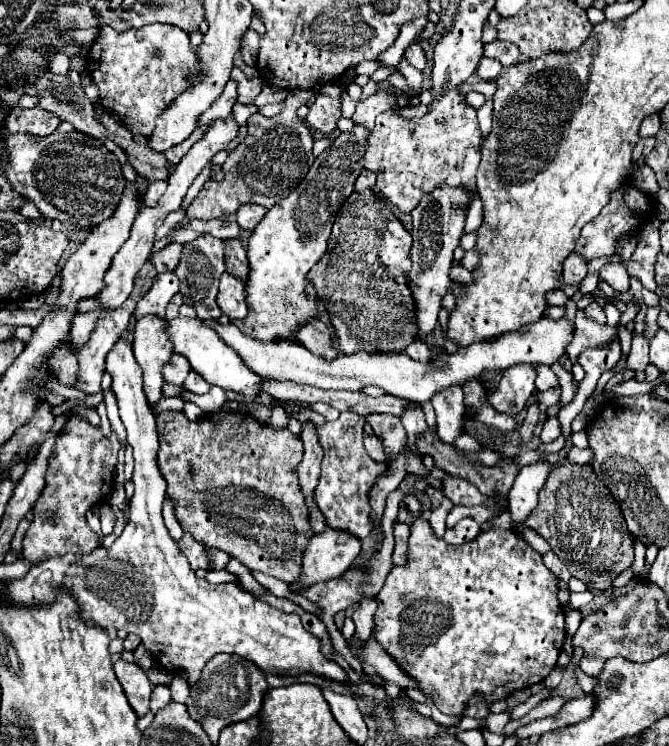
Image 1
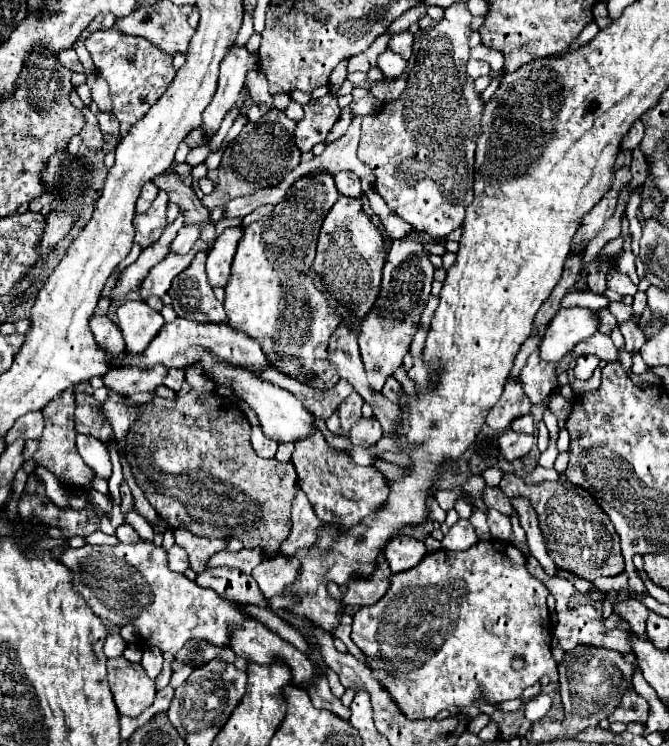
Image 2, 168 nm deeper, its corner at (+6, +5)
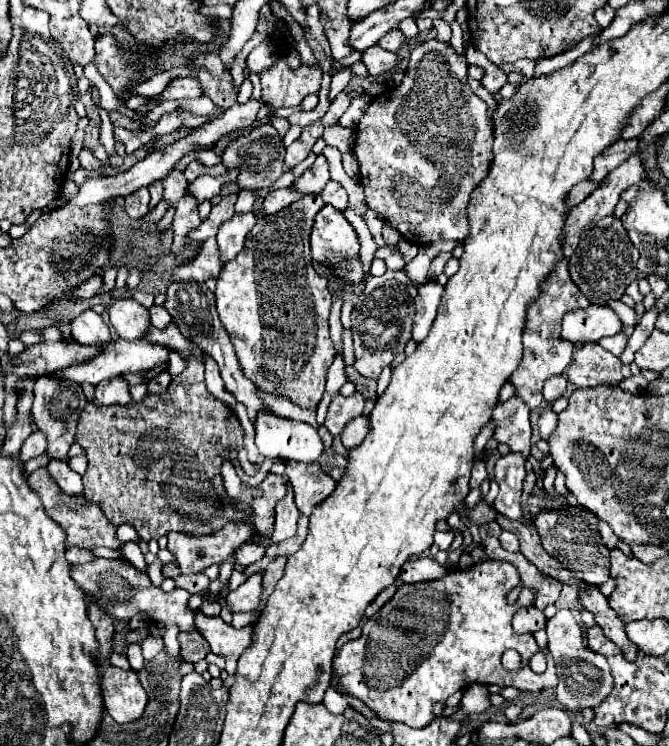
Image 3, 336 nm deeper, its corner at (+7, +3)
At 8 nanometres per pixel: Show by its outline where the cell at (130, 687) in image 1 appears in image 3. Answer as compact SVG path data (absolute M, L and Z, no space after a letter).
M113 665L107 667L103 671L101 689L105 709L117 723L139 719L149 703L149 695L145 695L145 689L137 679L137 671L133 669L121 669Z

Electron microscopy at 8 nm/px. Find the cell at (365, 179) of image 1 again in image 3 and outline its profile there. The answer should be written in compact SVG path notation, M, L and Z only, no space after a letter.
M329 181L327 187L321 191L321 197L325 203L333 205L335 209L345 211L345 207L347 207L347 191L337 181Z

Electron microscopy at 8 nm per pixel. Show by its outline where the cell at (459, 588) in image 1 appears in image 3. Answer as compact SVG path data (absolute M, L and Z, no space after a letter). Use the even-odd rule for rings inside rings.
M487 559L485 563L471 565L469 569L449 567L445 579L435 579L433 583L415 583L407 585L403 583L393 599L385 603L373 617L367 619L363 625L363 633L359 639L347 641L339 653L333 659L333 669L339 675L339 683L343 689L355 697L359 697L367 707L371 707L381 719L385 721L401 721L409 727L421 729L427 727L435 715L433 705L445 703L449 695L455 691L467 689L471 683L481 685L497 685L497 687L509 687L515 685L523 691L543 691L557 685L555 675L555 663L547 661L547 671L543 675L535 675L529 667L529 659L541 651L537 645L533 633L517 635L513 631L511 619L519 609L533 607L537 591L531 587L523 587L521 595L517 599L517 607L501 605L505 595L521 585L519 571L507 563L507 561L495 561ZM505 649L517 649L523 657L523 669L517 673L507 673L501 667L501 655Z

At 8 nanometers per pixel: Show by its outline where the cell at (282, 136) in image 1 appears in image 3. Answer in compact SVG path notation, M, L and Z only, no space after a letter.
M257 125L245 137L235 139L223 151L223 165L227 169L239 167L239 177L237 177L239 189L243 189L243 191L269 189L283 175L283 161L285 161L283 157L285 157L285 145L283 145L283 137L277 133L277 129L271 125Z

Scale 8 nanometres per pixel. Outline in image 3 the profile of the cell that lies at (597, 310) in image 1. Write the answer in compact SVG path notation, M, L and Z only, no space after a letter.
M617 333L617 335L613 335L613 337L605 337L605 339L601 339L599 341L607 351L611 351L613 355L621 355L623 353L623 349L625 349L625 345L627 345L627 335L625 333Z

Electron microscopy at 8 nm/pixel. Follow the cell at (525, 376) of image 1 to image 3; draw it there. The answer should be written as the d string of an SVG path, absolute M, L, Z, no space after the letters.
M511 397L493 409L493 421L495 421L493 437L499 443L507 443L511 451L517 451L527 459L531 449L529 407L525 407L521 399Z

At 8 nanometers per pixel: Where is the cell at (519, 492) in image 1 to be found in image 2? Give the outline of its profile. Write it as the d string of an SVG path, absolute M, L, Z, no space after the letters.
M582 355L578 357L578 363L574 367L574 373L576 373L576 379L590 379L594 369L598 367L598 359L596 357L590 357L590 355Z

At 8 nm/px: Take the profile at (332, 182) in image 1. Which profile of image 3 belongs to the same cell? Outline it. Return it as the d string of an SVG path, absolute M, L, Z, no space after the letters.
M303 195L293 207L285 207L285 211L279 211L277 215L259 217L245 239L243 251L221 269L215 289L219 319L231 337L245 377L249 377L259 389L285 395L305 409L317 407L321 401L325 377L335 357L329 337L331 293L327 289L327 279L315 273L309 255L309 235L315 215L323 205L321 195Z

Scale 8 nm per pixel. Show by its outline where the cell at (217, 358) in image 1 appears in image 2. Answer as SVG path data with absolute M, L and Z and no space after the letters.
M206 353L206 357L202 357L200 363L204 365L206 373L210 373L216 383L228 385L246 405L250 405L250 409L258 415L260 427L262 427L262 431L264 431L264 435L268 439L272 439L276 443L298 443L298 441L302 441L302 439L306 439L306 437L310 437L314 433L316 425L314 425L312 413L294 395L290 395L288 391L284 391L284 389L280 389L276 385L260 381L252 373L236 369L232 363L226 363L226 361L214 357L212 353Z

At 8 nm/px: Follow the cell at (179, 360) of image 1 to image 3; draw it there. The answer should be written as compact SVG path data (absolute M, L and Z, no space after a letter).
M123 377L117 379L107 379L95 385L95 403L97 405L127 405L133 401L129 383Z

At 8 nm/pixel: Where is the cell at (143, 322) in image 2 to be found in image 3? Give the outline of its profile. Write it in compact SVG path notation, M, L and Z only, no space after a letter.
M119 299L109 307L109 317L111 325L119 333L119 337L127 341L143 341L151 321L149 321L149 311L137 303L135 299Z

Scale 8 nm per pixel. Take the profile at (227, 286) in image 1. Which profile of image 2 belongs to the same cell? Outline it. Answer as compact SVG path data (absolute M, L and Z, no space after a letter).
M232 227L224 229L222 235L216 239L212 251L208 253L208 263L206 263L206 273L212 287L226 287L236 245L242 239L242 235L244 235L242 227Z

